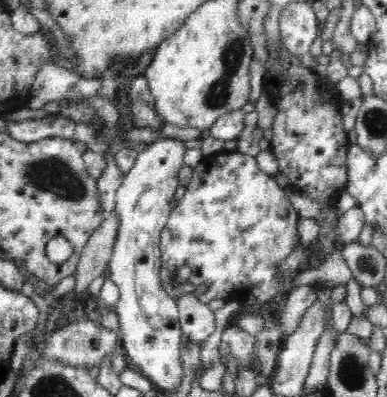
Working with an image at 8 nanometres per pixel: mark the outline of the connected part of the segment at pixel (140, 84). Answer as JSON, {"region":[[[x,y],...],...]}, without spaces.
{"region":[[[139,75],[131,83],[129,96],[132,103],[132,123],[136,128],[149,127],[157,131],[165,126],[165,122],[156,112],[154,98],[145,75]]]}

